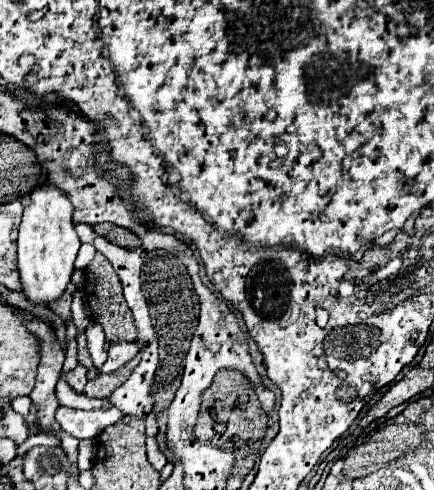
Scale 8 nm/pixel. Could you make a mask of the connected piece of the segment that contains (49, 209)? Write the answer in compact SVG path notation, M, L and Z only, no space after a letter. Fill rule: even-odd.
M43 184L29 194L29 202L25 206L23 220L19 226L17 254L23 294L33 304L49 304L57 300L71 280L71 274L75 270L73 262L81 246L79 236L73 228L73 210L75 208L71 200L67 200L67 194L59 192L55 186Z

